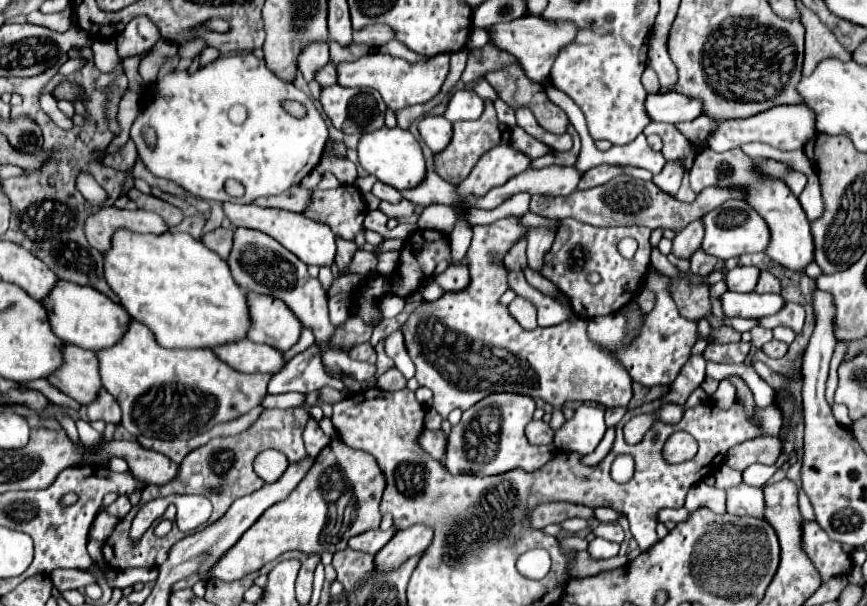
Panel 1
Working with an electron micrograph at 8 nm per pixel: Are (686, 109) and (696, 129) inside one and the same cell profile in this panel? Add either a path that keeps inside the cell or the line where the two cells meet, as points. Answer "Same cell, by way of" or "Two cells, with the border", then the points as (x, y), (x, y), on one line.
Two cells, with the border (675, 125), (679, 122), (688, 122), (691, 120), (696, 120), (697, 118), (699, 118), (699, 116), (704, 115)

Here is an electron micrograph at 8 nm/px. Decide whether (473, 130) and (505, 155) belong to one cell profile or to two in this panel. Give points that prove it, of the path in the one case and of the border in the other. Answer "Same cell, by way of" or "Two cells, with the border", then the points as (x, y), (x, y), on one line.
Two cells, with the border (456, 185), (459, 185), (467, 178), (475, 164), (479, 161), (479, 158), (485, 152), (501, 144)

